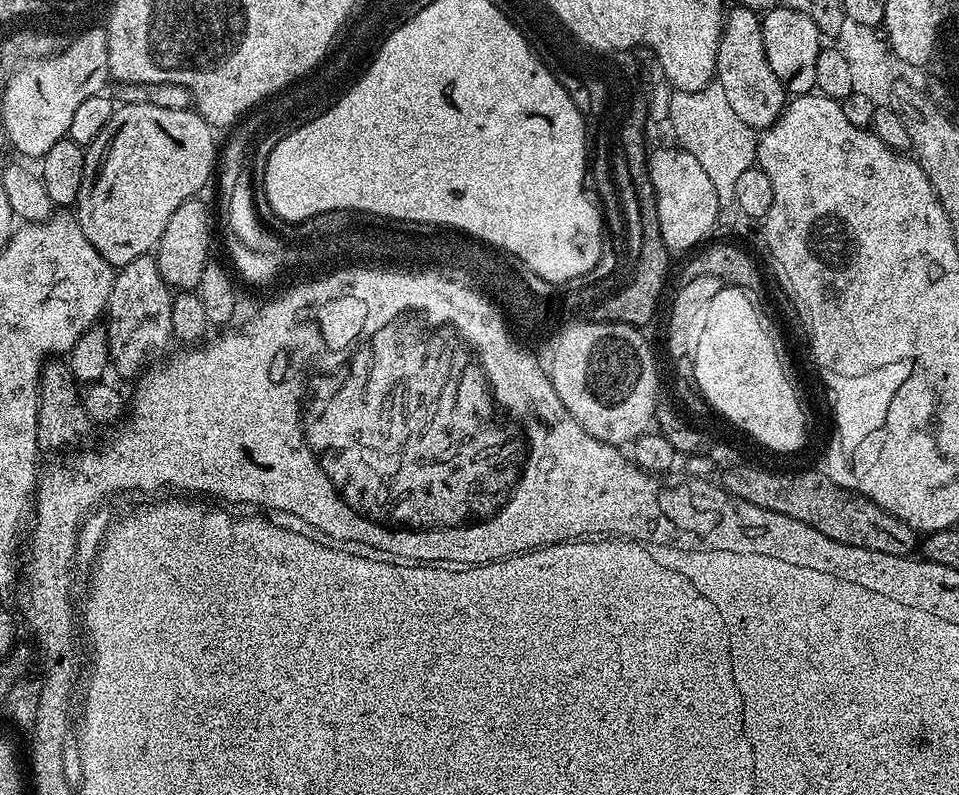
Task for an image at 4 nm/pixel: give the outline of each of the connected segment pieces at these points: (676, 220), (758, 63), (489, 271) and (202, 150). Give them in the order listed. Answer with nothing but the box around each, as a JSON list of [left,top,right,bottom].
[[647,146,722,253],[715,6,786,130],[248,184,589,411],[74,104,218,270]]

